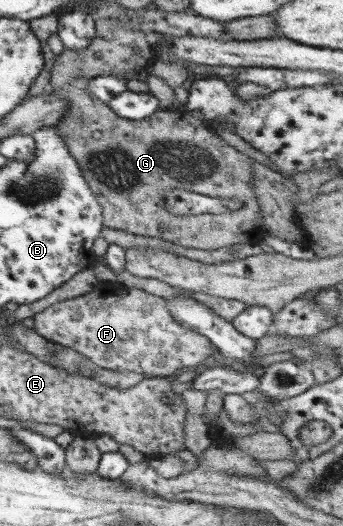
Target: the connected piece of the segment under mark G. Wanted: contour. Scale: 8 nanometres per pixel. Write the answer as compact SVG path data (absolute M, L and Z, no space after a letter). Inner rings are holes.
M106 18L98 19L95 21L95 30L92 43L84 51L74 51L73 49L64 48L55 58L52 69L50 69L50 80L49 87L46 92L57 93L60 97L63 97L67 101L67 112L61 117L60 121L55 125L58 128L58 133L61 135L63 141L69 149L70 155L74 157L80 166L81 172L83 173L84 179L87 181L89 188L95 195L96 201L100 204L102 208L103 215L103 227L109 227L112 229L121 229L128 233L134 233L138 235L144 235L146 237L157 237L158 239L164 239L164 241L170 241L170 243L175 243L176 245L182 245L182 247L192 247L192 249L220 249L220 247L228 247L229 245L234 245L235 243L256 243L261 241L264 233L263 231L263 219L260 214L260 205L256 200L256 194L252 187L253 182L253 159L248 155L230 146L225 140L215 132L211 130L209 121L204 119L196 119L195 114L190 114L189 112L184 113L184 111L168 111L168 110L156 110L152 115L149 115L147 119L140 121L130 121L120 117L115 111L110 109L108 103L100 101L88 87L88 82L90 79L98 76L120 76L127 75L129 72L138 70L140 67L147 67L155 60L155 53L151 51L150 40L148 39L148 34L140 31L138 28L129 28L128 26L123 26L117 18ZM173 187L178 187L180 189L185 189L186 191L192 191L194 193L206 194L208 197L228 197L234 200L240 200L243 203L243 207L237 209L236 211L228 211L222 213L203 213L203 214L192 214L191 216L178 216L171 214L167 207L165 206L165 199L163 195L167 193L167 189L172 189Z

